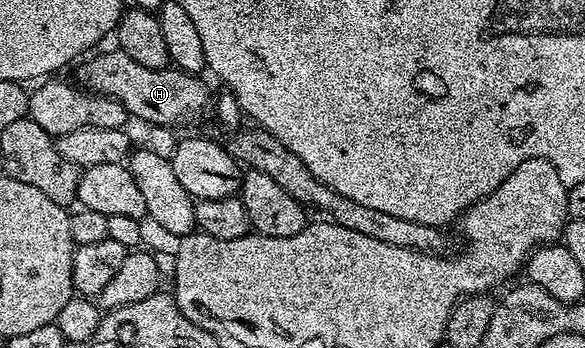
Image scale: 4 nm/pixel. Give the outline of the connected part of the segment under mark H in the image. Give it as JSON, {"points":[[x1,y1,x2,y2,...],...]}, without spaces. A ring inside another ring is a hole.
{"points":[[98,51,93,54,98,56,90,55,81,62,86,64,78,63,75,80,80,87,96,92,98,96,109,96,112,100,120,102,134,121,146,120,146,125,149,126,189,124,204,114,205,107,210,107,211,94,209,98,209,88,201,81,200,75,183,72,180,68,172,66,151,70,151,66,142,66,123,51,112,51]]}

